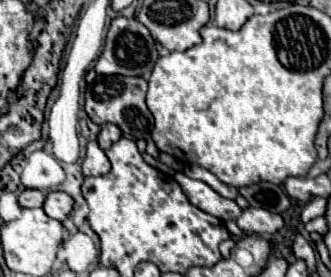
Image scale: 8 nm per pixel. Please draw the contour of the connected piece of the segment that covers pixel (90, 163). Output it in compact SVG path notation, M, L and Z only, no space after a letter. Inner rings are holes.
M89 141L87 145L87 155L83 159L83 175L93 177L93 175L105 175L111 169L111 163L103 149L97 145L97 141Z

